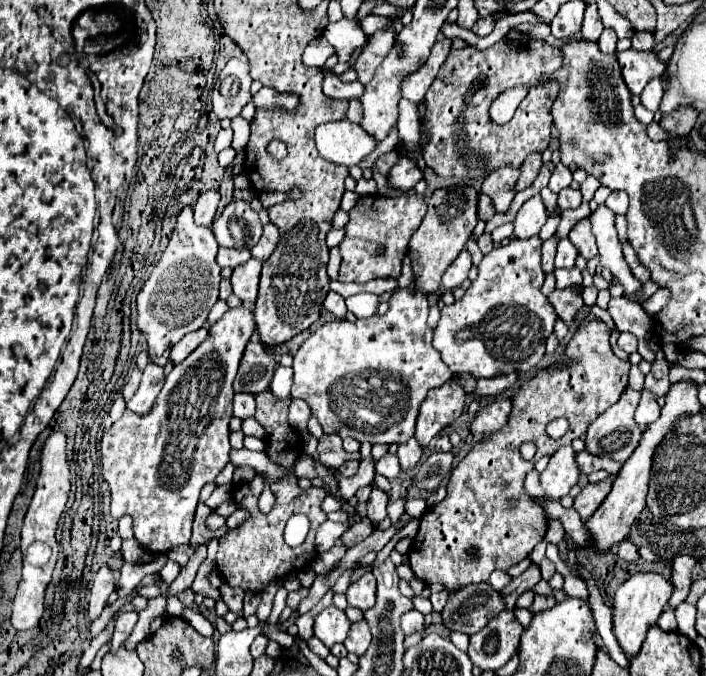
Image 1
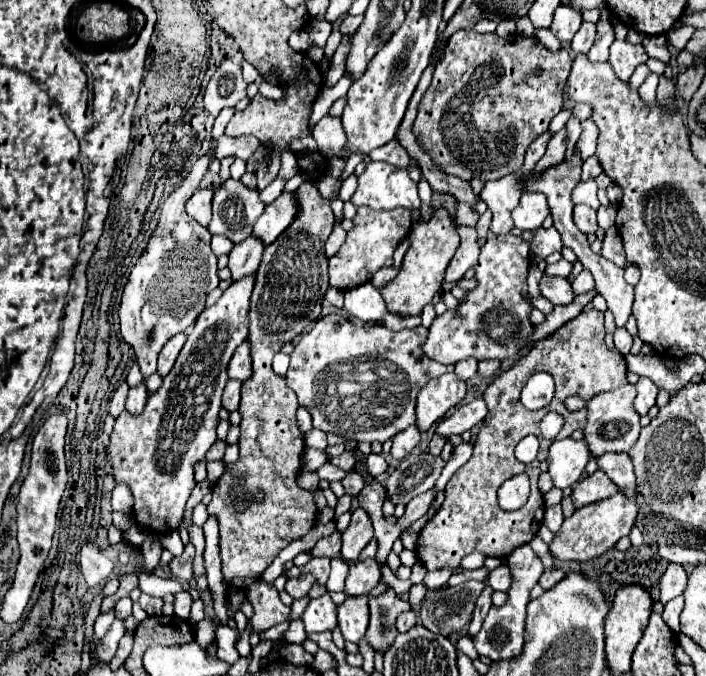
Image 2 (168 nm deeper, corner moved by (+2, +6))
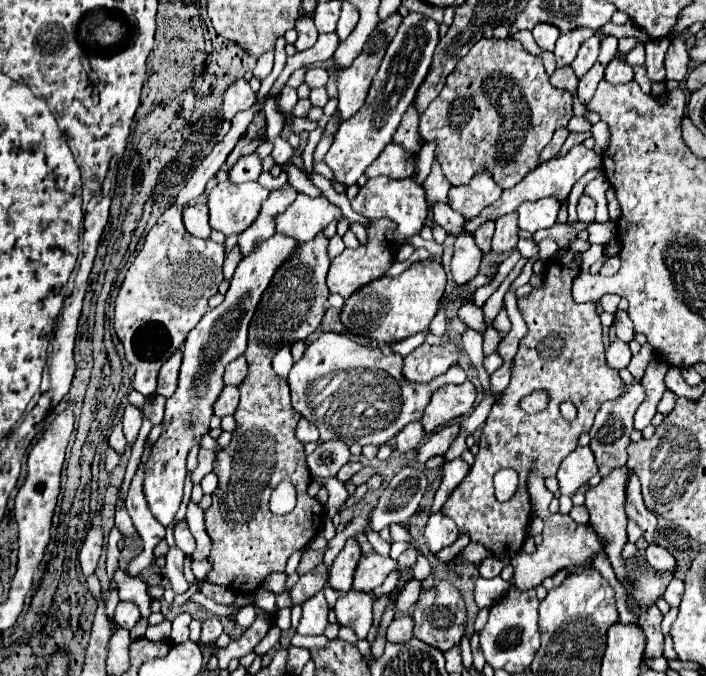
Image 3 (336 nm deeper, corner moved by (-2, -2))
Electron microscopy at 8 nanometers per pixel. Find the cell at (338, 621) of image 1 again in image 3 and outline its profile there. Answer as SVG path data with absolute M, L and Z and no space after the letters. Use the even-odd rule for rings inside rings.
M319 592L303 604L303 616L301 616L301 622L297 626L297 634L301 634L301 636L323 634L327 624L329 624L327 614L329 614L327 600L325 600L323 592Z

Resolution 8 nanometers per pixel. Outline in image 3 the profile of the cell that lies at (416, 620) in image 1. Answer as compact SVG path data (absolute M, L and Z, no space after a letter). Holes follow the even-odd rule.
M409 614L397 616L387 628L387 640L389 642L407 642L409 638L413 638L413 618Z

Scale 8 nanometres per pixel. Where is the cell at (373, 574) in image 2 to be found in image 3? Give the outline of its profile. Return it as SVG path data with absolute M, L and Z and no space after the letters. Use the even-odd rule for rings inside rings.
M375 552L363 554L359 560L359 566L355 570L353 590L371 594L377 586L383 584L383 580L389 576L391 570L395 570L395 566L397 566L397 560L393 558L383 558Z

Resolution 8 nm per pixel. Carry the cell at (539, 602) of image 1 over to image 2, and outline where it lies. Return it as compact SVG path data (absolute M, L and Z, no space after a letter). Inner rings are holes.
M551 568L551 570L545 570L545 572L541 574L539 584L541 584L545 590L549 590L549 588L553 588L557 582L561 582L563 576L565 576L565 572L563 572L561 568Z

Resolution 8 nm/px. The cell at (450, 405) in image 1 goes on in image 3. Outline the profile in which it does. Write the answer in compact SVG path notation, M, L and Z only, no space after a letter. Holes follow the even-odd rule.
M465 382L461 386L455 386L455 384L441 386L439 390L433 392L431 402L427 404L423 412L423 418L421 418L423 430L431 434L437 426L443 426L451 422L453 418L459 418L471 412L475 404L475 396L477 392L471 382Z

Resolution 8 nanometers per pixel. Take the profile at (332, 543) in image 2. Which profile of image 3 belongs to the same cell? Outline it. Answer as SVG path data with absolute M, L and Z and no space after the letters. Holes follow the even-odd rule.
M309 548L309 550L303 554L297 572L299 572L299 574L305 574L307 570L311 572L313 568L317 568L317 564L323 562L323 554L325 554L325 550L311 550L311 548Z

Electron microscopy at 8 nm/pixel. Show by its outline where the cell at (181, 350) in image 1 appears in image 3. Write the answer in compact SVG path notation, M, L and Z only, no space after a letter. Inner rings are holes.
M177 350L177 352L161 366L159 380L157 380L157 394L169 398L169 396L175 392L175 388L177 388L179 366L181 366L181 350Z

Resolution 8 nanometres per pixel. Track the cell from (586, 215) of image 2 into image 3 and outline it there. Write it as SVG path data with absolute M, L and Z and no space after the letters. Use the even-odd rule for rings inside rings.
M581 196L577 204L577 216L581 224L593 224L595 222L595 202L587 196Z

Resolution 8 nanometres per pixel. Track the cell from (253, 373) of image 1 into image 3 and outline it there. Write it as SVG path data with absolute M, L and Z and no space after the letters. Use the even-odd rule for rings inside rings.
M239 356L237 360L233 360L233 364L229 364L229 368L225 368L225 384L231 384L231 386L239 386L243 380L245 380L245 374L247 374L247 360L245 356Z

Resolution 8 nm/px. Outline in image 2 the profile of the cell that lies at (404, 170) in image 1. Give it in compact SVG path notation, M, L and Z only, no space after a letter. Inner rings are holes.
M367 162L351 202L355 206L369 206L375 210L393 210L399 206L407 210L421 208L417 184L409 178L407 170L381 162Z

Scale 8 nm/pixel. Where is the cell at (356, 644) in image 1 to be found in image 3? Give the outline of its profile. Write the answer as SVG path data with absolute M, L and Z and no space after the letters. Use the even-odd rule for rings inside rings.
M349 590L335 604L337 622L341 626L351 628L357 634L359 640L367 638L367 632L369 632L371 622L373 622L371 604L373 604L373 596L371 594Z

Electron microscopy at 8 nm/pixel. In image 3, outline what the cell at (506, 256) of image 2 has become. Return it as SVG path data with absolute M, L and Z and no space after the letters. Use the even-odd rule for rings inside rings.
M445 338L439 346L423 342L407 358L403 358L403 374L411 382L429 382L431 378L447 372L461 358L461 348L455 340Z

